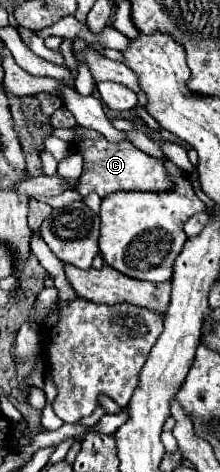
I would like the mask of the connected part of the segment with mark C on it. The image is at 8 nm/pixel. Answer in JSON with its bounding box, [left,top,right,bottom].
[72,126,170,198]

